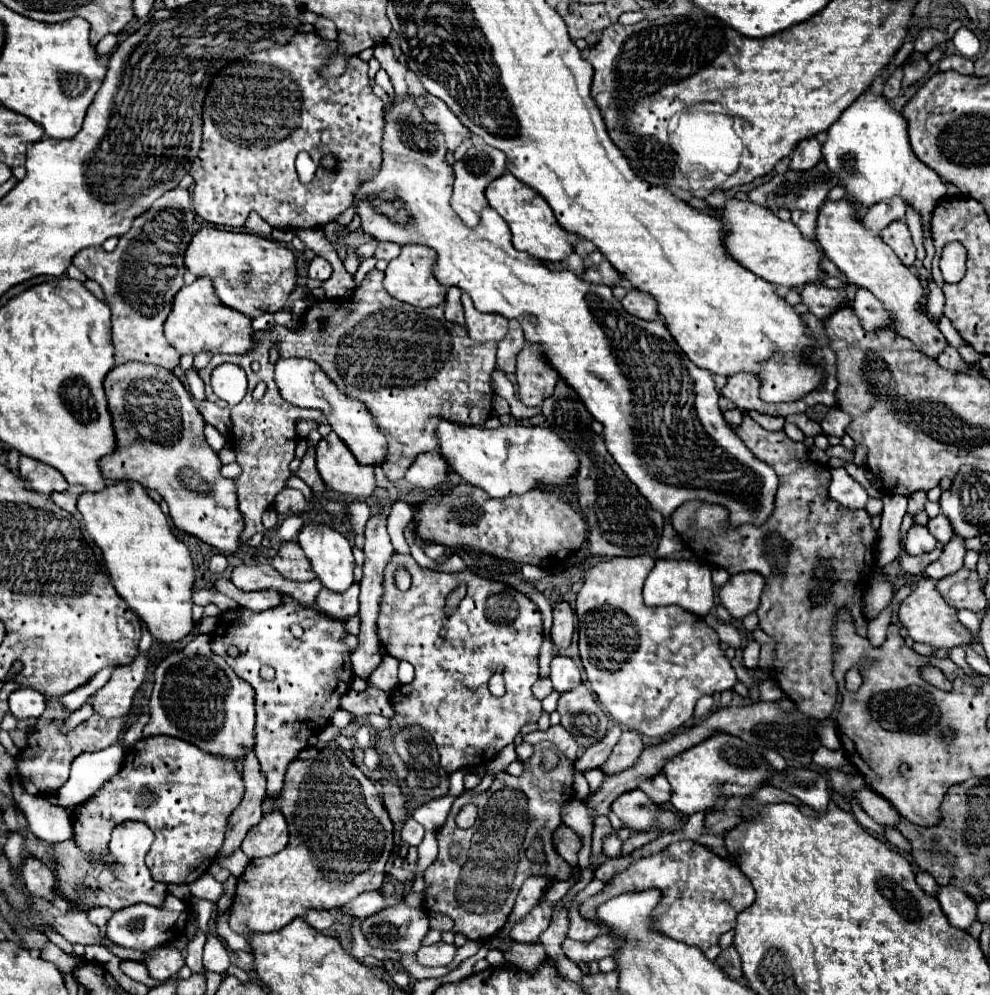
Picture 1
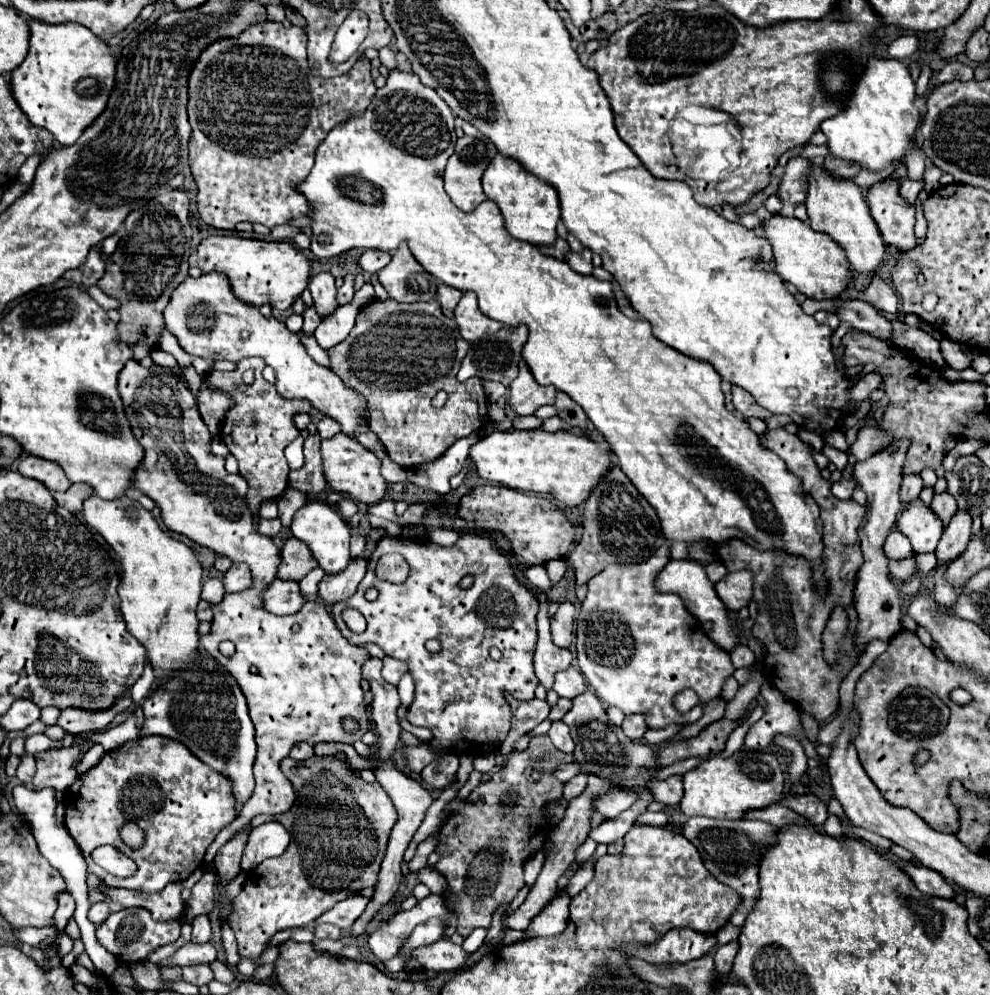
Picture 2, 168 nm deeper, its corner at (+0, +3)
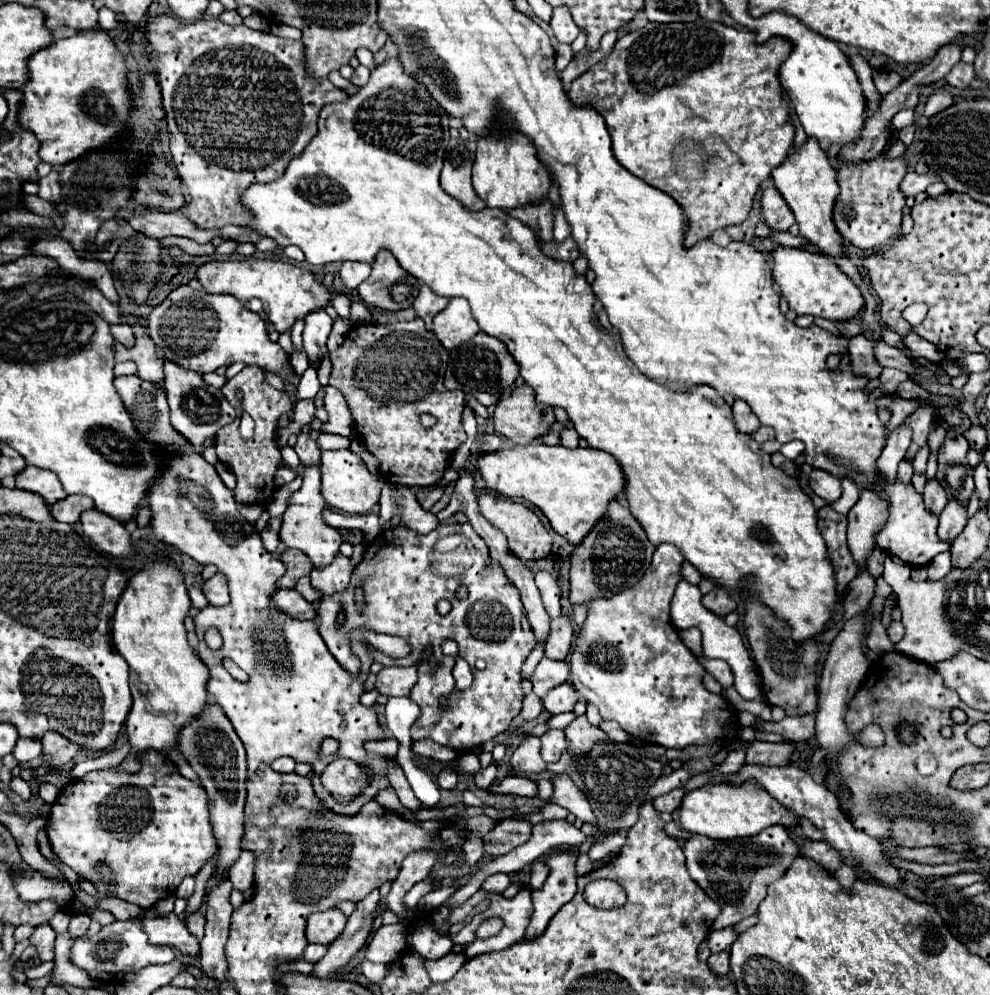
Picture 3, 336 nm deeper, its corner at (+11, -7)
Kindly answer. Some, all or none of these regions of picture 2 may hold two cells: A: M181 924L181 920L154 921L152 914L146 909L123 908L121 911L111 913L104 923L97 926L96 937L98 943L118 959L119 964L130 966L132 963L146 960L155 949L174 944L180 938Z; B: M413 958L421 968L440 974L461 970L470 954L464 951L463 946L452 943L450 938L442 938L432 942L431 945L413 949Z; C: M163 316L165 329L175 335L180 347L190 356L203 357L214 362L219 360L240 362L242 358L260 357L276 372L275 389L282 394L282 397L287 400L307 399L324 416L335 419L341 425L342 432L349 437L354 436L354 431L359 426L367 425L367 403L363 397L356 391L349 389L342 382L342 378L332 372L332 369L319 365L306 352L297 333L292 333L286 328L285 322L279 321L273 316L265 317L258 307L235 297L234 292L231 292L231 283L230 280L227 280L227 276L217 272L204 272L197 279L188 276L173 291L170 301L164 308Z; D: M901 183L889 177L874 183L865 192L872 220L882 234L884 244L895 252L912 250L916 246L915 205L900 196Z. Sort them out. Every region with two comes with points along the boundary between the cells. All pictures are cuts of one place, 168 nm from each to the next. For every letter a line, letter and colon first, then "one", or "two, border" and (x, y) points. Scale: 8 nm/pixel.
A: one
B: one
C: one
D: one

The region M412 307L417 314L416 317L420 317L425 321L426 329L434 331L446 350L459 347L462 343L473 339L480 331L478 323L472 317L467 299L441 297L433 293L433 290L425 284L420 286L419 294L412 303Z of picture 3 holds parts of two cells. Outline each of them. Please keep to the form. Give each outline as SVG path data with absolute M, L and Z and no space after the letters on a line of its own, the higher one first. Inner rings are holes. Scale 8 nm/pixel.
M422 284L419 289L419 294L412 303L412 307L420 319L426 323L426 329L432 330L433 318L443 311L449 304L450 298L441 297L433 293L430 287Z
M461 297L450 298L447 307L435 315L432 325L432 330L446 350L459 347L480 331L467 299Z

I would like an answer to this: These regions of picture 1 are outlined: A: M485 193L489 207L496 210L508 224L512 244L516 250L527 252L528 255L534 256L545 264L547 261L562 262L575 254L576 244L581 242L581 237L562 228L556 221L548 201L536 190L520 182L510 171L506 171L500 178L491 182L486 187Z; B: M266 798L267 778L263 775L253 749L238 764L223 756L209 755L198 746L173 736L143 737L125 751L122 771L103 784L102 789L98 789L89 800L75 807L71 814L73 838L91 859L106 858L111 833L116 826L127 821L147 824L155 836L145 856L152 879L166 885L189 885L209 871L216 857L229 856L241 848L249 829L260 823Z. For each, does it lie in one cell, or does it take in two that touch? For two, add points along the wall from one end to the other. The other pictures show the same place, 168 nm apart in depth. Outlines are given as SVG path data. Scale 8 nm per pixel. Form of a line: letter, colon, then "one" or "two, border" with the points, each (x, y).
A: one
B: two, border (239, 763), (244, 791), (241, 801), (226, 821), (223, 844), (217, 853), (218, 856)

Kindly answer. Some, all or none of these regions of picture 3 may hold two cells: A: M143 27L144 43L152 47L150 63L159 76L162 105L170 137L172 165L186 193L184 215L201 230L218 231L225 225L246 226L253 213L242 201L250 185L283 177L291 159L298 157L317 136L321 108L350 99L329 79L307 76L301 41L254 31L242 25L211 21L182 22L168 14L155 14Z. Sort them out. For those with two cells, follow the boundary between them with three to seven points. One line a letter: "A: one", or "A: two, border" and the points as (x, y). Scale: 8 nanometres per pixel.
A: one

